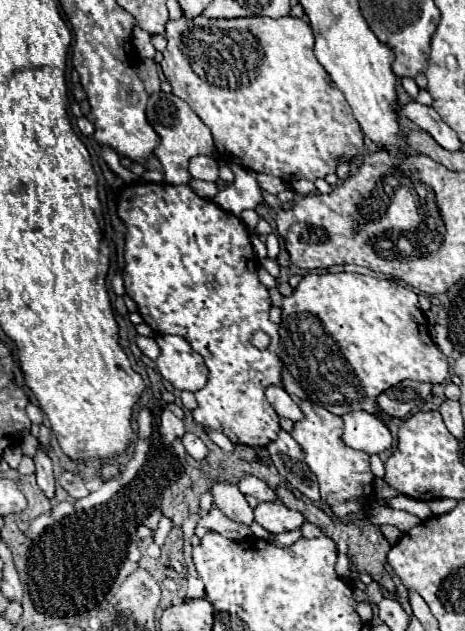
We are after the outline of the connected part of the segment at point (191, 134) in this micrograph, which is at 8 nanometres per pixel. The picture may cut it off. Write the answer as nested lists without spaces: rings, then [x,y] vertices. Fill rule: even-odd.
[[[154,93],[148,99],[148,109],[146,109],[148,123],[152,129],[160,135],[160,145],[156,147],[156,157],[162,163],[166,183],[170,185],[182,185],[190,183],[192,175],[188,171],[188,161],[196,155],[214,155],[214,141],[210,129],[192,113],[192,109],[172,93]]]

